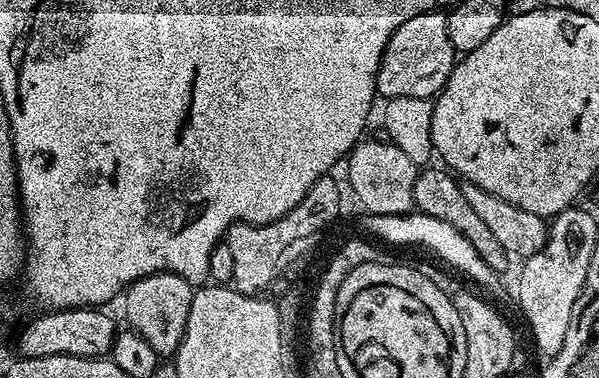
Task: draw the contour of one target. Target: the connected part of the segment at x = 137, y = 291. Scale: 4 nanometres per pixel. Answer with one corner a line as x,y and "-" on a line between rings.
153,273
133,281
124,293
124,298
126,297
125,324
135,333
139,333
145,342
151,345
152,351
158,353
159,358
173,358
186,334
188,307
192,307
195,292
195,286
175,273

